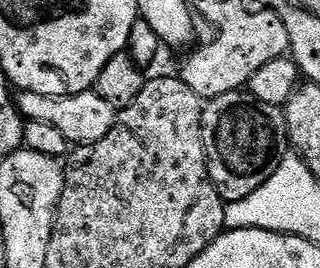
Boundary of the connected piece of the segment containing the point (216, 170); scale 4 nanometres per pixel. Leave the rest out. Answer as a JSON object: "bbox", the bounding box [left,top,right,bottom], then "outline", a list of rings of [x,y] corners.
{"bbox":[202,90,289,203],"outline":[[[244,90],[211,99],[202,116],[202,140],[206,148],[208,171],[224,203],[237,202],[250,192],[258,192],[289,153],[288,125],[284,111],[266,104]]]}

